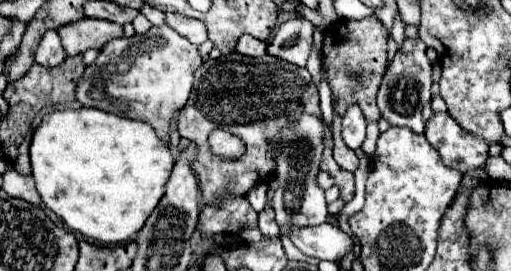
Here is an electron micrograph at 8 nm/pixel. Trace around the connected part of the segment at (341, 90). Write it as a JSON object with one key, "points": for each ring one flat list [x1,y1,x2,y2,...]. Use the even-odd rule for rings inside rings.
{"points":[[366,17,362,21,336,21,324,31,324,67,328,75,328,83,332,89,332,95,338,97,334,109,338,115,344,113,344,109,350,103,358,103,366,115,366,119,380,119,378,107,376,107,376,93,378,85,382,81,382,75,386,71,386,29,376,17],[348,71,360,73,362,75,362,85,360,81,354,81]]}

